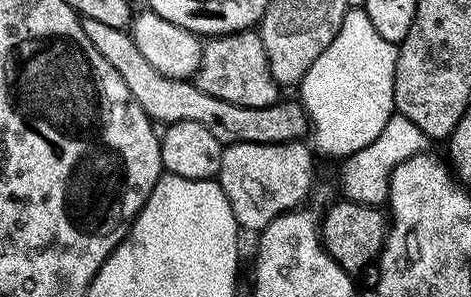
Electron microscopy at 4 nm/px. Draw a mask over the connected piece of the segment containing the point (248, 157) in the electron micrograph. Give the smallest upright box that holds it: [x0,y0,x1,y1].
[219,142,313,233]

